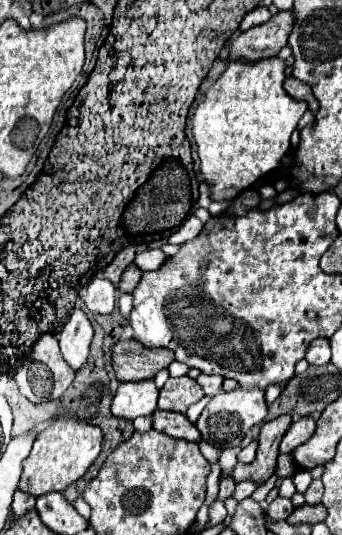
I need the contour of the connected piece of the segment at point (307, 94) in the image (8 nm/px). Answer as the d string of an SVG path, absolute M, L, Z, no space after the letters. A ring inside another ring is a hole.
M286 78L284 88L286 88L286 92L288 92L292 98L296 98L296 100L306 100L312 114L318 112L318 100L316 100L316 96L312 94L312 88L310 88L308 84L304 84L304 82L296 80L296 78Z

